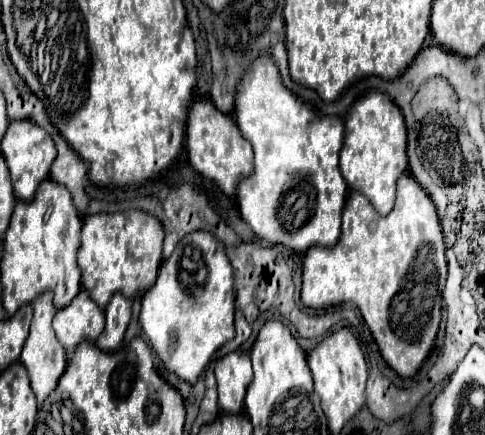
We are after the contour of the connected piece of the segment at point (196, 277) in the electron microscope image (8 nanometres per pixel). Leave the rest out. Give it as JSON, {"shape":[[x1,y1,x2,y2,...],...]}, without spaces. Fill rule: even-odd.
{"shape":[[191,232,175,248,175,252,159,268,159,278,151,290,143,294,139,324,149,338,153,350,165,368,177,374,181,380,195,384,205,370,211,356,235,336,235,288,233,288,233,266,225,256,225,246,211,232]]}

